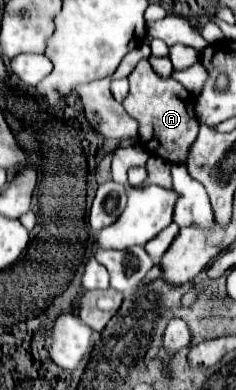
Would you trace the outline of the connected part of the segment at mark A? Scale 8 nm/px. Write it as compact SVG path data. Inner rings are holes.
M142 59L136 65L128 81L130 93L124 99L124 109L130 117L138 121L138 137L142 147L150 151L150 154L158 155L170 163L186 163L188 151L199 133L199 122L194 110L195 95L190 97L190 93L172 77L158 77L148 59ZM154 140L158 144L148 144Z

